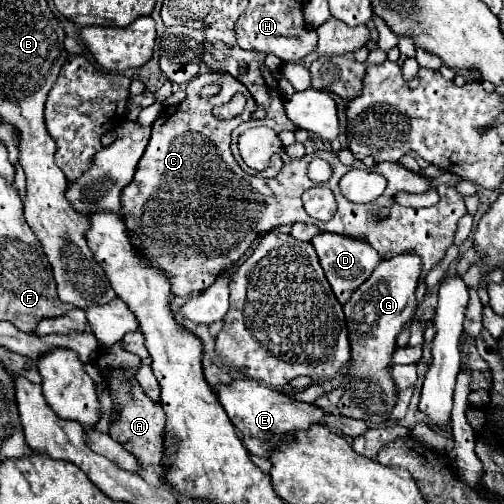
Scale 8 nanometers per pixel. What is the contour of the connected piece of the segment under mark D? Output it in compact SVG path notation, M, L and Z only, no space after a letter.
M321 232L311 240L311 244L315 246L319 262L325 270L325 276L341 304L345 304L351 298L351 294L373 274L373 270L381 262L381 256L377 252L373 252L373 248L369 248L369 244L365 240L359 240L359 238Z

